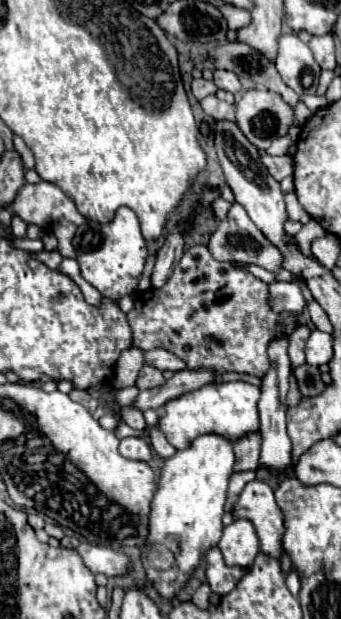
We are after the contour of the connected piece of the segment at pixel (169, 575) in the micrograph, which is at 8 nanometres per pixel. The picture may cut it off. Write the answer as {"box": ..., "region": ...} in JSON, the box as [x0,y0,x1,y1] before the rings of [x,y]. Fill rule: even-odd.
{"box":[140,434,234,598],"region":[[[214,434],[196,438],[190,448],[178,450],[164,462],[158,488],[152,498],[148,538],[140,554],[146,576],[162,598],[176,598],[184,584],[194,576],[204,554],[218,544],[224,530],[222,514],[232,466],[234,452],[230,440]],[[150,548],[170,552],[144,552]]]}

